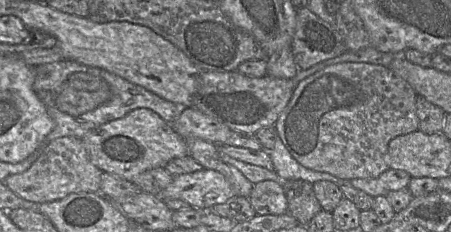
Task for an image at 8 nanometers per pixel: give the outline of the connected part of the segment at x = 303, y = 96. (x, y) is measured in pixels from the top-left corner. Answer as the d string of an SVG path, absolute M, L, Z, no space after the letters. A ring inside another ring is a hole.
M338 63L300 81L274 126L287 150L304 167L332 174L341 181L378 178L390 168L390 141L419 128L416 96L411 85L389 67L371 63Z

